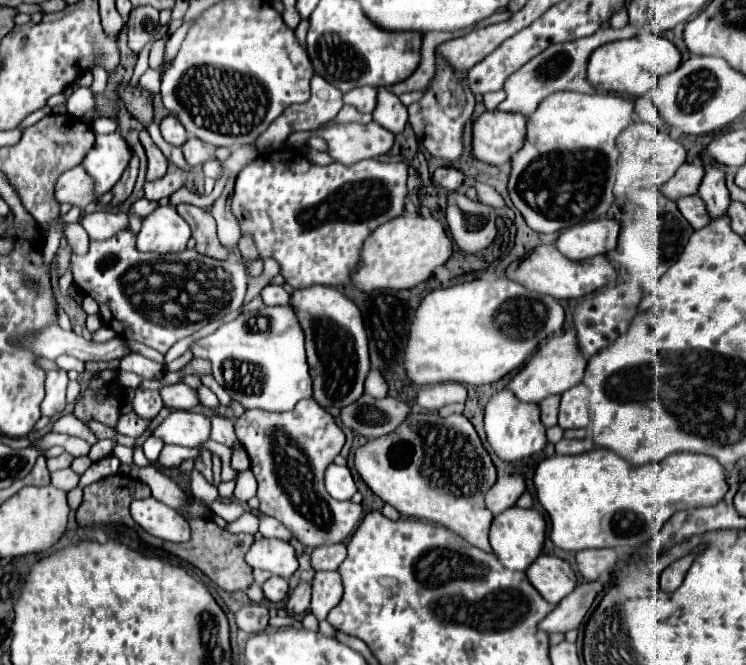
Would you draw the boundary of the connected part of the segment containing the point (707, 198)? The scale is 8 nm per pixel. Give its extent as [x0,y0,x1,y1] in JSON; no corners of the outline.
[698,166,730,220]

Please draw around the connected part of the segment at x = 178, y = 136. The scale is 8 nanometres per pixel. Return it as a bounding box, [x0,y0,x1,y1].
[160,116,188,146]

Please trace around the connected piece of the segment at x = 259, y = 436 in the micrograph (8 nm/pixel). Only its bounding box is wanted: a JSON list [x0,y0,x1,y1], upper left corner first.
[234,400,364,548]

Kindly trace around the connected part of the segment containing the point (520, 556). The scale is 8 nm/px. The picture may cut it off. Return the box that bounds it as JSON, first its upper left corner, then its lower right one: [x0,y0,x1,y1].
[490,508,546,570]

